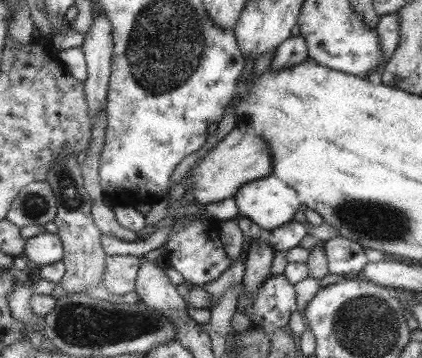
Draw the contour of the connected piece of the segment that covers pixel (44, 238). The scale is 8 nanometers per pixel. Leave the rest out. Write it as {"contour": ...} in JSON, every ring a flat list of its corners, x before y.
{"contour":[[43,232,24,241,22,257,27,260,30,267,56,264,63,260,63,243,58,235]]}

